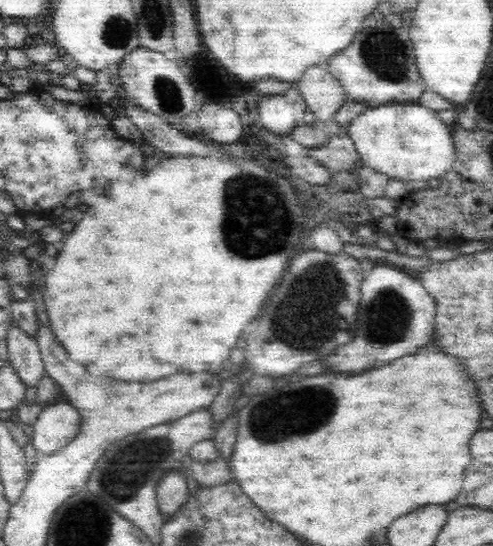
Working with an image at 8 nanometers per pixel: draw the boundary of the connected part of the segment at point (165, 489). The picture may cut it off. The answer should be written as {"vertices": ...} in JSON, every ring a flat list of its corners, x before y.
{"vertices":[[169,471,157,484,158,508,164,519,175,515,188,502,189,491,185,472]]}

